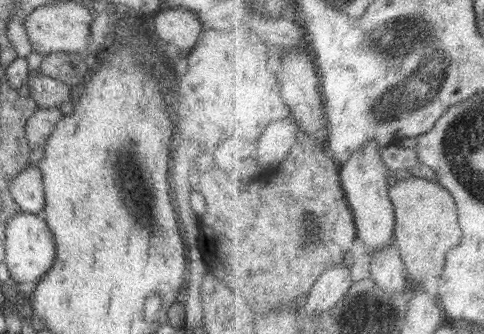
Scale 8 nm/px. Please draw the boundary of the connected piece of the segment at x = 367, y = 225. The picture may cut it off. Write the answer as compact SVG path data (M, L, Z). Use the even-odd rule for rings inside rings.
M374 140L360 148L349 162L342 164L341 169L343 186L357 217L359 237L375 253L394 244L397 239L397 207L391 196L395 181L392 171L384 161L384 150L381 143Z

